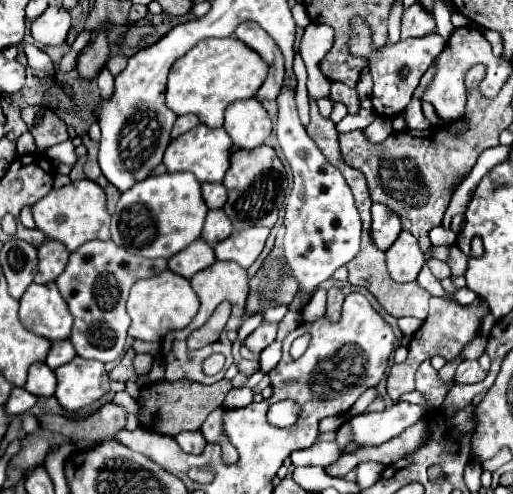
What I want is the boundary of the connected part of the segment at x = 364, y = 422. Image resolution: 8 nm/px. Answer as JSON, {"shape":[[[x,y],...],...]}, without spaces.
{"shape":[[[395,403],[381,413],[363,413],[349,421],[351,443],[355,445],[381,445],[407,427],[423,419],[423,409],[411,403]]]}

